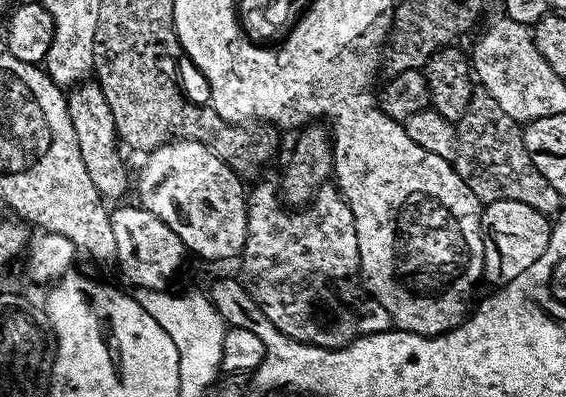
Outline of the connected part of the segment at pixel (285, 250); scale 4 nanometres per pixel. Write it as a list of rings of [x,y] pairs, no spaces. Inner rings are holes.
[[[258,183],[254,188],[249,188],[246,248],[242,250],[241,258],[246,259],[246,271],[254,282],[253,290],[258,302],[266,308],[266,314],[274,324],[296,341],[317,347],[347,347],[365,335],[391,330],[391,308],[385,302],[382,304],[380,300],[373,299],[366,292],[365,282],[358,283],[362,262],[356,241],[356,225],[352,209],[337,186],[325,185],[319,188],[306,206],[291,211],[279,199],[277,186]]]

